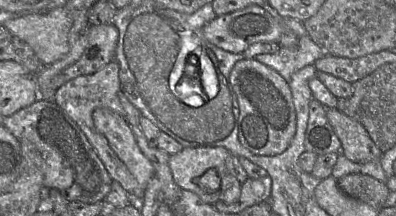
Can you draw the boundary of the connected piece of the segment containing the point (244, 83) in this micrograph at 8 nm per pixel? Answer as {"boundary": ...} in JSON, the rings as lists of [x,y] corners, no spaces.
{"boundary":[[[246,58],[235,63],[228,81],[239,106],[240,144],[256,155],[275,156],[283,153],[295,135],[297,124],[289,83],[276,70],[256,59]]]}

